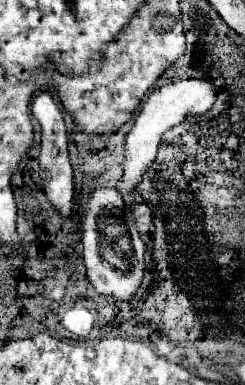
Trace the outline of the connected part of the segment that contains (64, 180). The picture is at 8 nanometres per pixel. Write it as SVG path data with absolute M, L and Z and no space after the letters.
M42 91L32 101L32 115L42 125L42 151L40 151L40 177L42 177L42 189L48 197L48 201L56 207L60 217L68 219L72 215L72 201L74 201L74 177L72 177L72 165L68 157L68 137L64 127L64 117L54 101L54 97L48 91Z

